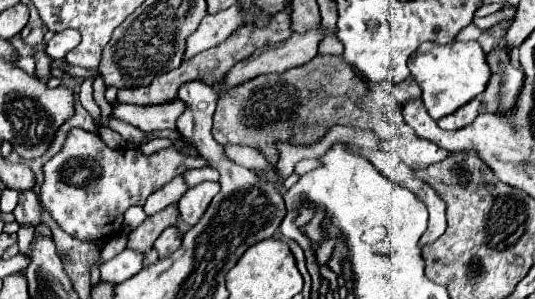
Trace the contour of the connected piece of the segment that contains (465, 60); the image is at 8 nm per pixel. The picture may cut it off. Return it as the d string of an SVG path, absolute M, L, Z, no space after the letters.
M453 41L447 45L421 43L421 47L409 59L409 71L423 89L423 103L427 107L427 113L435 121L453 113L467 101L475 99L479 93L483 93L491 75L481 45L473 41Z

